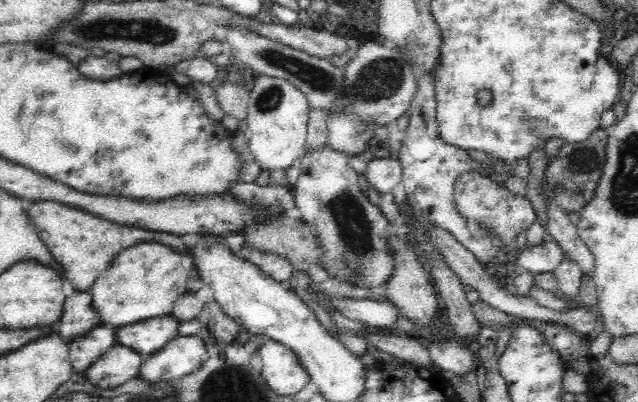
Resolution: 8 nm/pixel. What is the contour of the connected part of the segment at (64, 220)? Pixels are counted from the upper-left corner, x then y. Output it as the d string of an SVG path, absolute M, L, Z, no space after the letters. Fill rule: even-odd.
M33 202L27 209L27 215L44 246L59 265L62 277L74 287L76 292L84 292L86 287L94 285L96 278L104 269L108 269L108 265L118 251L138 243L154 242L166 245L181 255L191 256L191 250L202 238L201 234L174 235L140 227L123 226L60 202Z

